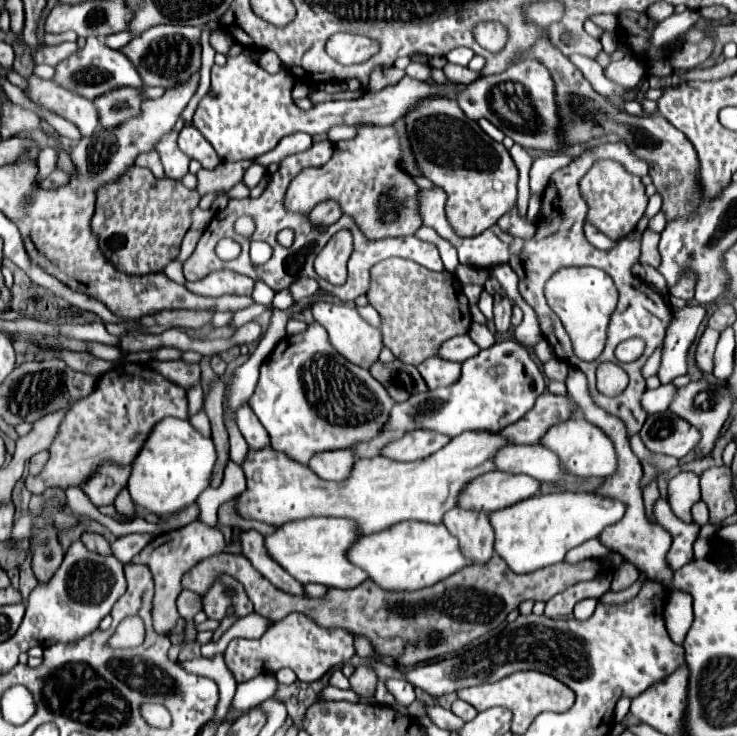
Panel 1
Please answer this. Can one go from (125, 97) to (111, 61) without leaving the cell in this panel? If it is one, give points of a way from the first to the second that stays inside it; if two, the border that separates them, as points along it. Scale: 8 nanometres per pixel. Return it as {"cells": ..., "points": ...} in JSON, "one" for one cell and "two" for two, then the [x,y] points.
{"cells":"two","points":[[93,99],[99,98],[100,96],[107,94],[108,92],[119,90],[120,88],[135,88],[142,90]]}

